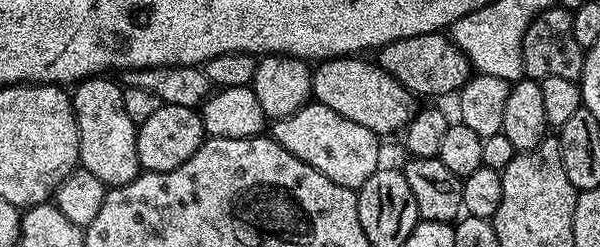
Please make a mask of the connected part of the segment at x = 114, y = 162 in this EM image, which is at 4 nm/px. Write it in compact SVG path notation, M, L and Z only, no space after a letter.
M107 75L86 77L78 82L71 93L79 132L79 165L89 175L97 175L108 187L124 185L139 176L137 159L137 126L125 115L124 86Z

